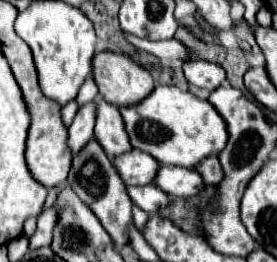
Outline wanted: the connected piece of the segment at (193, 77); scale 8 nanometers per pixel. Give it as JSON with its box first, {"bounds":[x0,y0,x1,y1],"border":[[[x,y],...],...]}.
{"bounds":[182,60,226,90],"border":[[[188,60],[184,62],[182,70],[190,84],[198,88],[206,88],[206,90],[218,88],[226,78],[226,72],[218,64],[208,60]]]}

